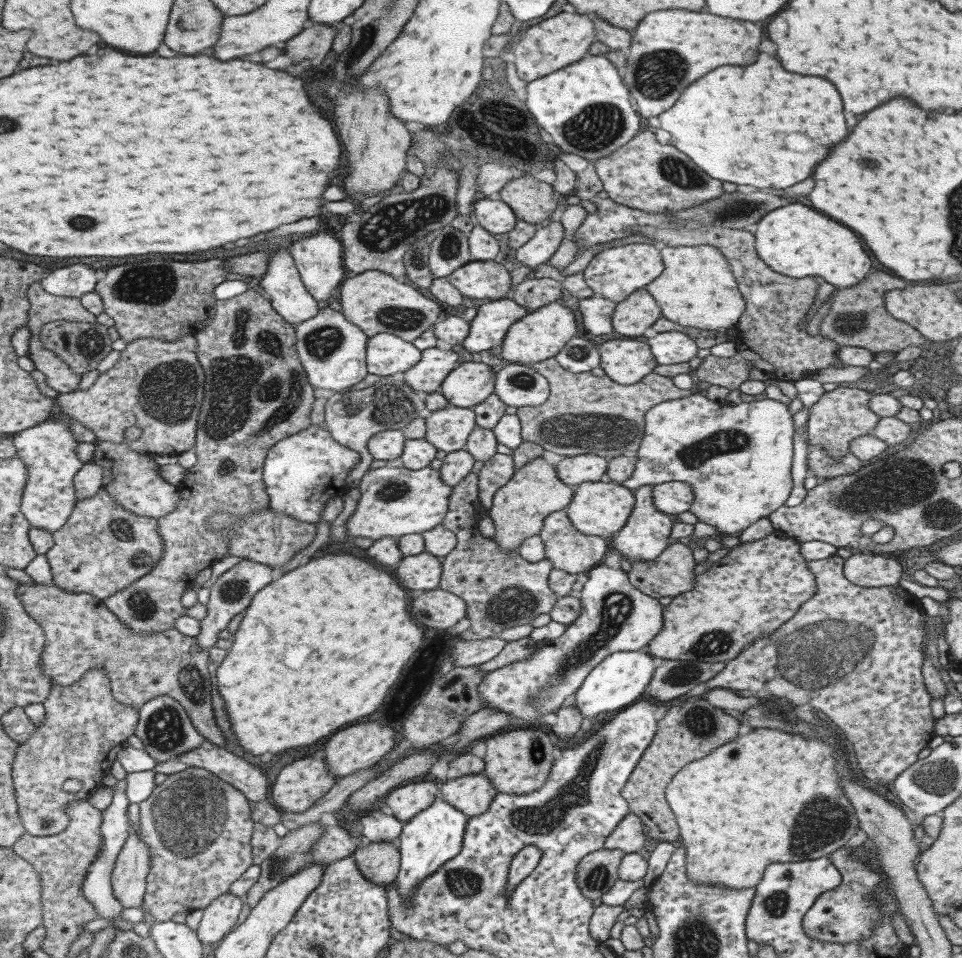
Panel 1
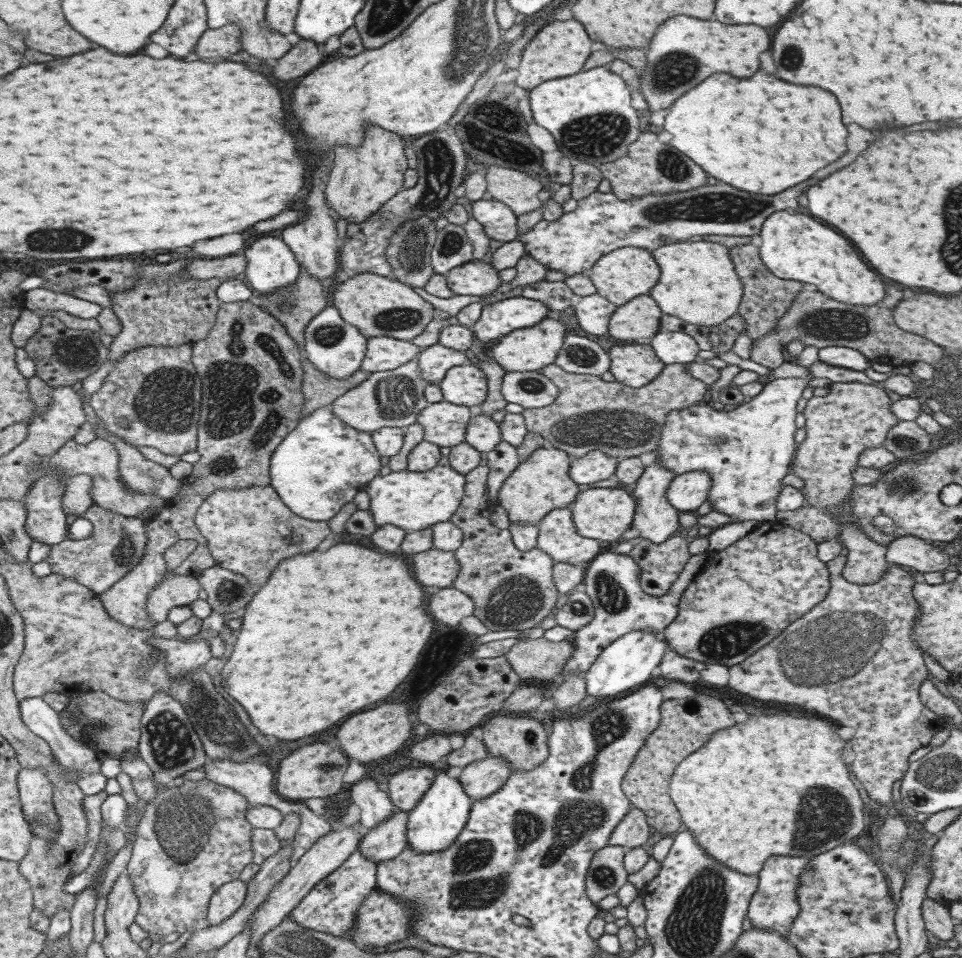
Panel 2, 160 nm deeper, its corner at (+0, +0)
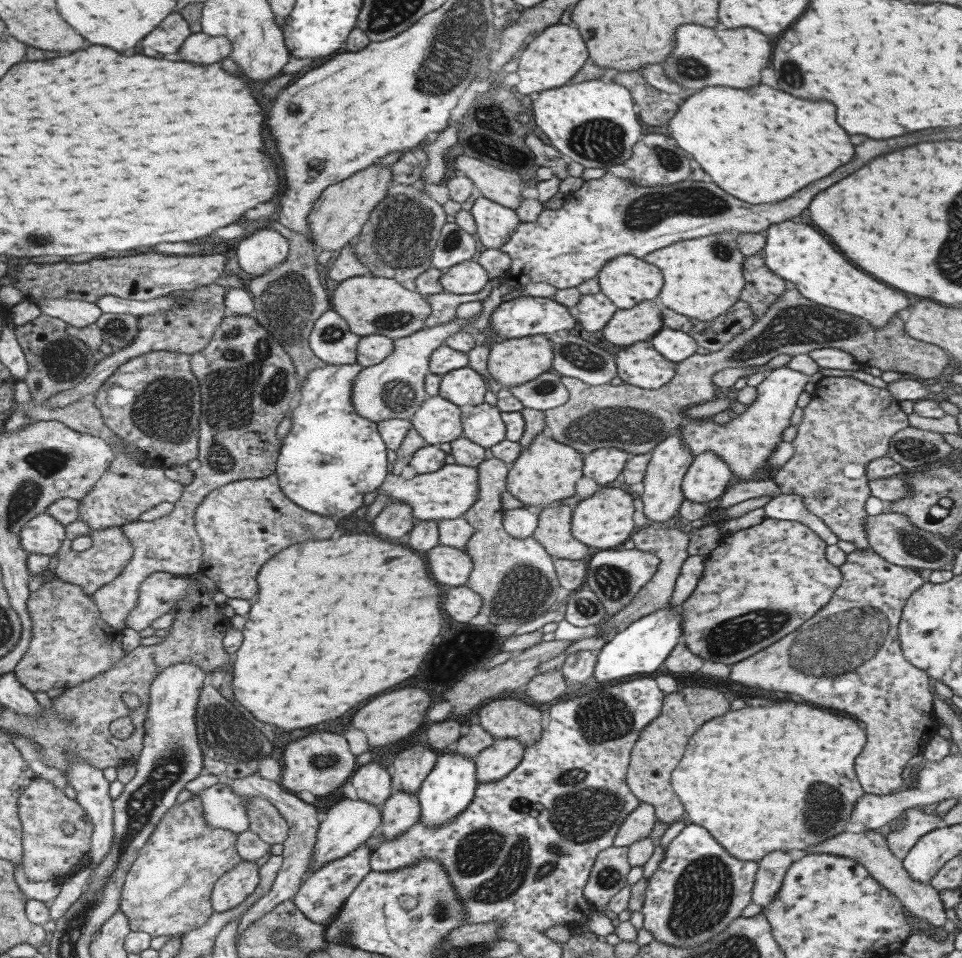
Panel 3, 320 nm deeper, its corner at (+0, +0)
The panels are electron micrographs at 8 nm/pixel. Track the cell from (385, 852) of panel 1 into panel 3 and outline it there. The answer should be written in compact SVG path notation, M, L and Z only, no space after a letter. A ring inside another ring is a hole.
M392 791L380 808L382 841L387 842L414 825L420 818L416 793Z

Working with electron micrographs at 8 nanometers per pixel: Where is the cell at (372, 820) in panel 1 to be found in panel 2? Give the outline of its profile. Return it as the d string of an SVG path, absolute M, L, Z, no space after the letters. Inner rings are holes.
M363 776L348 786L353 804L359 808L358 822L365 828L373 828L383 822L395 809L382 784Z

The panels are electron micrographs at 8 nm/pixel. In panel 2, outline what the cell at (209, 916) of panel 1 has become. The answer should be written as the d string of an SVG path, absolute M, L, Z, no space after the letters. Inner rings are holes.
M239 879L230 880L216 888L208 902L206 923L219 924L230 917L241 906L245 893L246 882Z

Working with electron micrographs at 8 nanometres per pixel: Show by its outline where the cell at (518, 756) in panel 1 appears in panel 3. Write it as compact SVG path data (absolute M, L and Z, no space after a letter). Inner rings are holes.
M519 693L487 701L476 709L479 725L494 740L514 738L526 749L539 738L541 712Z

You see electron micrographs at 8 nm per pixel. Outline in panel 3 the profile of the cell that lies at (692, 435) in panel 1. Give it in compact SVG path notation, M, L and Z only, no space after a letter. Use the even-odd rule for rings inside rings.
M785 365L779 368L770 369L768 372L765 373L763 380L755 387L756 390L756 397L751 404L748 404L747 409L741 413L741 415L737 415L735 418L731 419L729 423L726 425L717 425L716 423L713 423L711 418L685 418L682 425L682 430L680 430L680 435L682 436L682 441L689 447L689 450L691 451L692 457L695 458L697 455L700 455L703 451L711 451L714 452L714 455L717 455L723 462L726 462L726 465L729 465L730 471L732 472L732 478L730 478L731 484L737 484L740 482L748 482L753 481L756 479L764 478L765 476L771 476L766 475L765 472L769 472L769 470L766 470L766 460L768 459L768 456L773 452L773 449L782 441L781 435L782 432L787 428L789 417L791 416L791 412L795 410L795 401L797 398L799 398L799 394L803 392L803 386L805 386L806 382L817 382L819 378L821 378L823 374L821 373L815 373L812 376L807 376L806 374L803 374L802 372L797 372L796 370L791 370L790 368L787 368Z

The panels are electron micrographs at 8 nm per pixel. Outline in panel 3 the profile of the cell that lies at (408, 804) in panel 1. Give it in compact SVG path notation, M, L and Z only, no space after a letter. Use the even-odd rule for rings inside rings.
M413 745L399 752L392 763L392 790L416 793L420 782L435 765L437 757L435 751L422 745Z

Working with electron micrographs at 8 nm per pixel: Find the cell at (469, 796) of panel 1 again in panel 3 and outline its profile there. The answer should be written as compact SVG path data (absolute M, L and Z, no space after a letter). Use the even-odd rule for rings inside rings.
M495 739L491 746L473 758L478 783L501 780L517 767L523 753L523 745L517 739Z

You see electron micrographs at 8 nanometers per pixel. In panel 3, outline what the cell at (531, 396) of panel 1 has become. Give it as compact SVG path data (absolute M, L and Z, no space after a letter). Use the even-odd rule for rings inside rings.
M551 370L525 384L512 386L509 392L525 408L540 411L557 408L568 399L568 390L563 386L560 375Z

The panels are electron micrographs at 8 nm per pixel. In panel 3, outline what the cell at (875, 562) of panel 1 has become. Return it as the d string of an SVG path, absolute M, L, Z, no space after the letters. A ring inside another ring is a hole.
M824 377L815 382L810 400L802 408L801 421L796 424L796 435L792 444L792 455L783 466L771 475L778 494L795 494L801 497L805 509L823 521L838 540L851 541L855 550L869 550L865 536L867 514L863 509L870 497L865 469L869 462L886 456L890 438L908 426L908 418L901 411L898 400L885 388L873 387L853 377Z

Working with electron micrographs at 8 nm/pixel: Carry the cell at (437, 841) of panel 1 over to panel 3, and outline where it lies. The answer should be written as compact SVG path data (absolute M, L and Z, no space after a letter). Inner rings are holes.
M449 751L438 754L435 765L420 782L416 792L420 806L419 821L430 829L449 822L471 802L477 783L473 759Z

